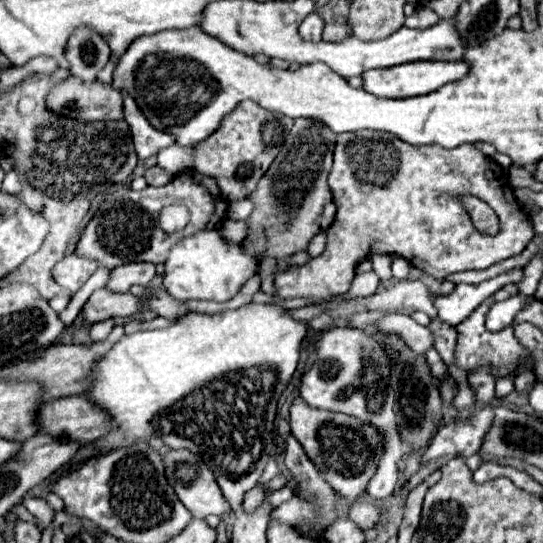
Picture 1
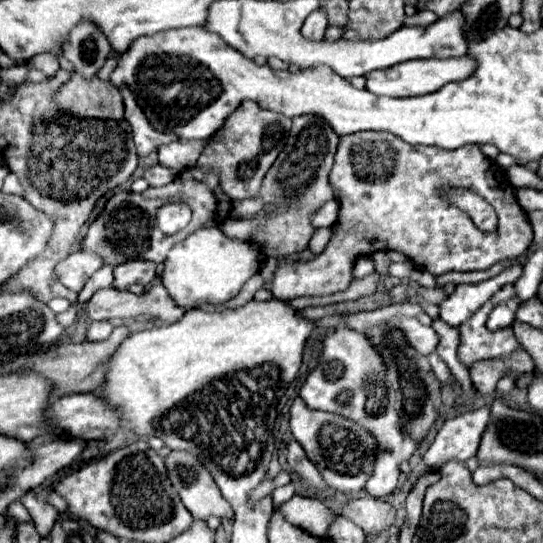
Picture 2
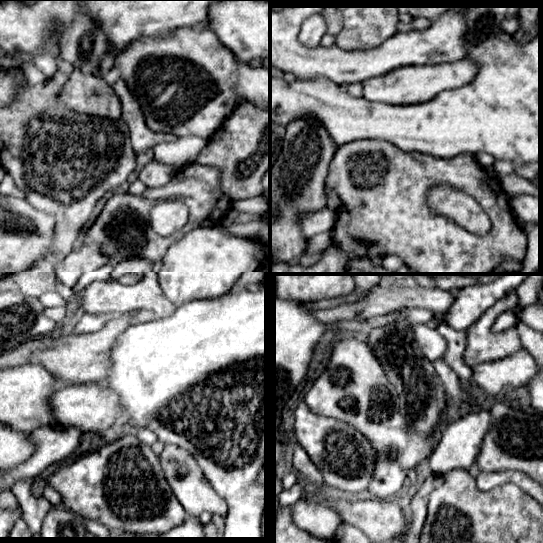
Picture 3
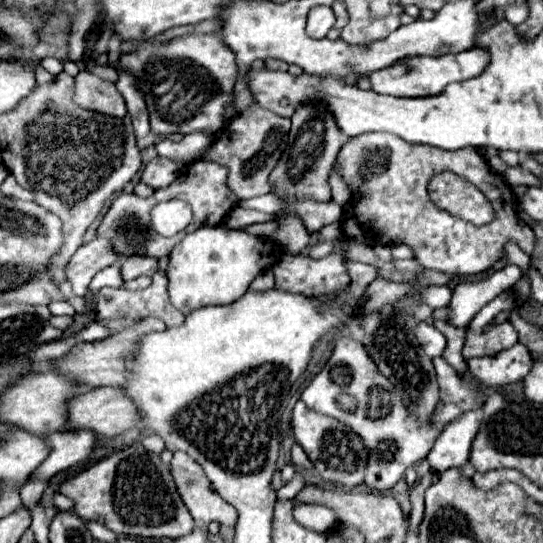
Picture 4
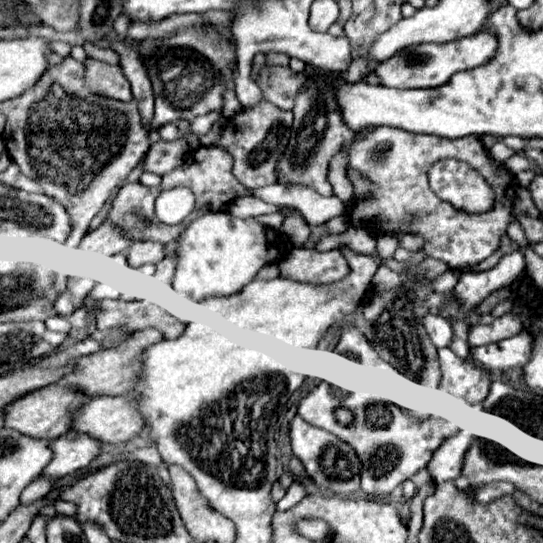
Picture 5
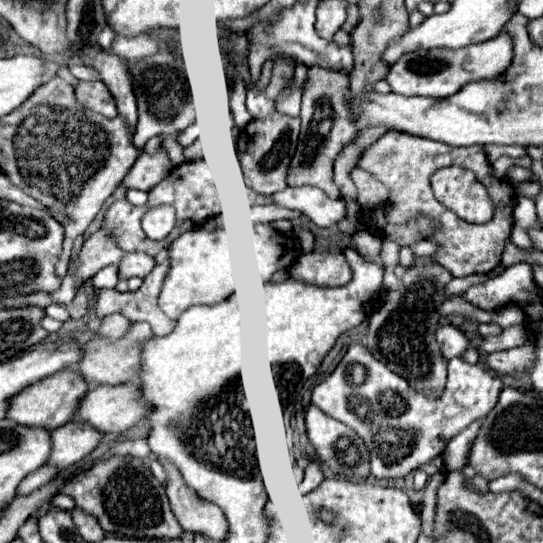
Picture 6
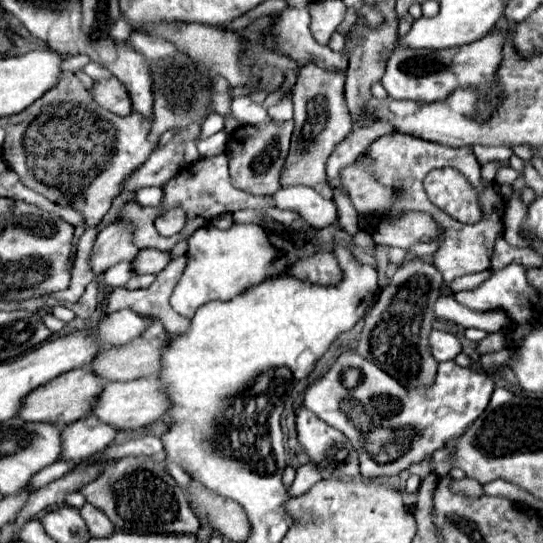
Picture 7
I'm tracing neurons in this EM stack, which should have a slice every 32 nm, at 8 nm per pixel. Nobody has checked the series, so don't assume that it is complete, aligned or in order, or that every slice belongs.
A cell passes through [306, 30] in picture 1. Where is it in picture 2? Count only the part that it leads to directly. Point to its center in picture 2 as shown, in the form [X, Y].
[314, 29]

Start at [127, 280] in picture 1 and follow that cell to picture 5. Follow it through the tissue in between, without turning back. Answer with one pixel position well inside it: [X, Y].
[139, 254]

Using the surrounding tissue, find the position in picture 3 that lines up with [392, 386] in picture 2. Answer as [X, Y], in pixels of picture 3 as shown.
[396, 390]

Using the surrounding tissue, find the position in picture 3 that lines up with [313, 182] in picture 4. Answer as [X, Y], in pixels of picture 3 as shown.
[308, 189]

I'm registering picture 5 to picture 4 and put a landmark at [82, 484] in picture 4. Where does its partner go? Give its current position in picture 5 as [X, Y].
[80, 491]

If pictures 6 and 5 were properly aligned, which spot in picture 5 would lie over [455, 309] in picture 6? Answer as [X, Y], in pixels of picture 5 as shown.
[447, 300]

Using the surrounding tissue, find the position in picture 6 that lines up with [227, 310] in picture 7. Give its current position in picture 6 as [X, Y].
[213, 313]

